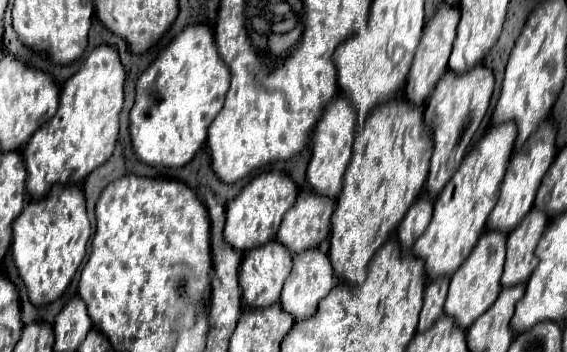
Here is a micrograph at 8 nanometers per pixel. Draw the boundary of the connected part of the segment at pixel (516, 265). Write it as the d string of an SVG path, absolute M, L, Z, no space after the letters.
M530 210L520 226L508 234L508 256L502 274L502 286L526 284L536 264L536 244L548 224L548 216L542 210Z

